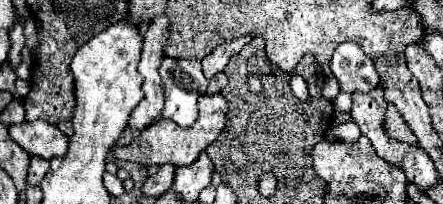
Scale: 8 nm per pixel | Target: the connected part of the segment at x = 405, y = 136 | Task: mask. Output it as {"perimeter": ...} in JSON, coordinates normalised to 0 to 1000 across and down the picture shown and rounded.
{"perimeter":[[[876,520],[876,549],[871,549],[871,627],[876,627],[876,657],[880,676],[889,667],[894,686],[903,696],[921,696],[921,706],[939,706],[939,667],[930,657],[930,637],[921,637],[921,608],[912,598],[912,578],[903,578],[894,520]]]}

